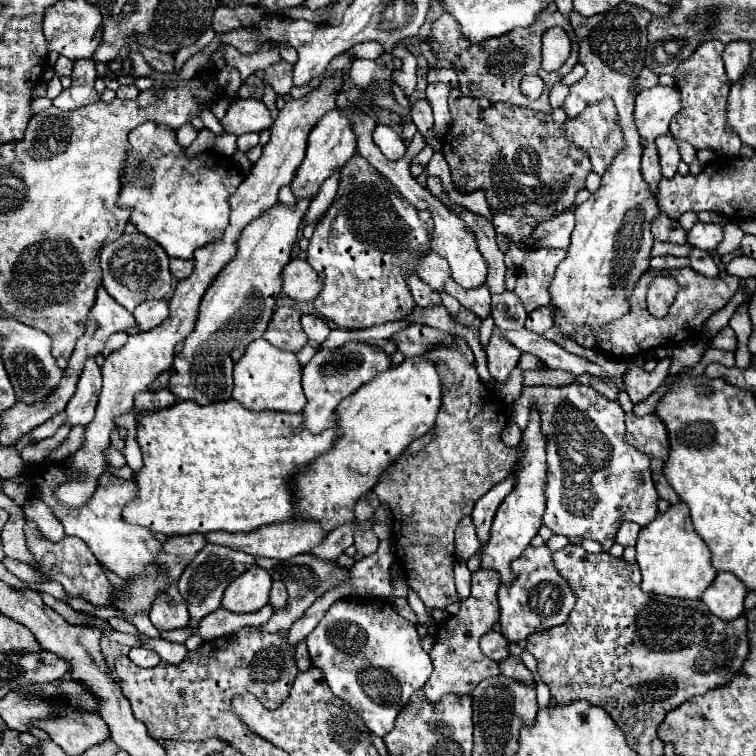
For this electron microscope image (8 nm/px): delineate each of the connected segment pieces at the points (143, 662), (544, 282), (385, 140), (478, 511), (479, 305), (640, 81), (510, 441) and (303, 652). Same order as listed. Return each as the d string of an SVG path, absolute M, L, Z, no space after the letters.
M145 647L131 649L131 651L129 651L129 659L131 659L135 665L145 667L145 669L149 669L149 667L157 667L157 665L161 663L159 655L157 655L153 649L145 649Z
M531 249L527 259L517 271L517 285L513 293L525 305L525 311L531 313L537 307L551 303L549 285L555 277L557 265L565 259L563 249Z
M377 125L373 131L373 141L381 149L381 153L391 161L401 159L407 151L403 137L399 133L395 133L389 125Z
M515 469L501 481L497 483L489 493L483 495L481 501L475 503L475 509L471 513L475 525L477 525L477 533L479 533L479 539L481 539L481 547L487 543L489 539L489 529L491 529L491 521L499 509L499 505L503 503L503 499L513 491L517 483L517 475L515 475Z
M449 279L449 283L445 283L445 293L453 295L465 309L473 311L481 319L487 319L491 315L491 293L487 285L481 285L477 289L465 289Z
M645 67L645 69L641 71L641 75L637 77L637 91L643 91L643 89L647 89L647 87L655 87L657 81L659 81L659 75Z
M509 421L507 427L505 427L503 433L501 433L501 439L503 439L503 443L505 443L507 447L517 447L519 441L521 441L521 429L517 427L517 423Z
M301 641L301 643L297 645L295 661L297 661L297 669L299 669L299 671L307 671L307 669L311 667L311 659L309 659L309 653L307 653L307 647L305 647L305 641Z

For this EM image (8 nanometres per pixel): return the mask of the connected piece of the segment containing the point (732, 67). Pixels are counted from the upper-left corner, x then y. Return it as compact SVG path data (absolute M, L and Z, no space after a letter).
M731 41L725 45L723 63L729 83L737 83L751 63L751 47L747 41Z

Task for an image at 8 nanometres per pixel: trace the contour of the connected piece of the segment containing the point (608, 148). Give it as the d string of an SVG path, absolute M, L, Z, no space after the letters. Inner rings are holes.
M605 99L605 103L587 107L577 119L569 119L561 125L565 139L589 153L593 171L599 175L603 175L605 167L617 153L617 147L621 147L621 131L613 127L615 113L613 103Z

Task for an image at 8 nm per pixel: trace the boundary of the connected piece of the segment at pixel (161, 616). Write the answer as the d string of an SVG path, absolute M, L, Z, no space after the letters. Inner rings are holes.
M177 581L169 583L167 593L161 591L157 595L157 599L153 601L153 607L149 611L149 619L159 631L171 631L171 629L189 625L187 603L177 589Z

